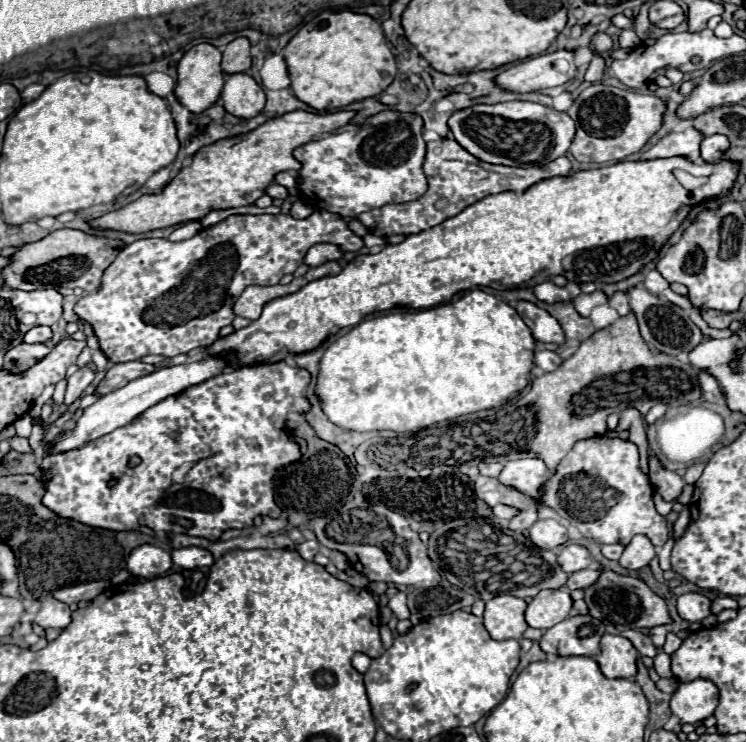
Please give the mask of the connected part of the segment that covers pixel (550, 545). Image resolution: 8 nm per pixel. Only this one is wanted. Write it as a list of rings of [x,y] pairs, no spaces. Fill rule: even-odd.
[[[538,520],[530,528],[530,540],[540,548],[540,550],[556,550],[562,544],[568,542],[566,526],[560,524],[558,520]]]

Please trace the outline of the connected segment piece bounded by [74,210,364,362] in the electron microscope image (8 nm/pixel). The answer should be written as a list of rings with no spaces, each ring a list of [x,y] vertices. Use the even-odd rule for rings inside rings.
[[[316,210],[304,220],[294,220],[290,214],[234,214],[212,228],[202,228],[196,236],[182,242],[170,242],[166,238],[136,240],[118,252],[116,260],[104,272],[100,288],[82,296],[74,312],[92,324],[94,334],[100,338],[100,350],[110,362],[138,360],[148,354],[188,354],[194,348],[210,346],[218,338],[220,328],[232,324],[232,306],[246,286],[278,284],[284,274],[292,274],[302,264],[308,248],[318,242],[336,244],[342,252],[358,252],[364,246],[362,238],[350,232],[338,214],[326,210]]]

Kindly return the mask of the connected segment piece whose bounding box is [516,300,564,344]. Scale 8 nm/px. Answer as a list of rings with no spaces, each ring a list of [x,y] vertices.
[[[520,300],[516,304],[516,312],[524,320],[524,324],[530,328],[534,340],[538,340],[538,342],[554,342],[554,344],[564,342],[564,332],[560,328],[560,324],[544,308],[540,308],[540,306],[532,304],[532,302]]]

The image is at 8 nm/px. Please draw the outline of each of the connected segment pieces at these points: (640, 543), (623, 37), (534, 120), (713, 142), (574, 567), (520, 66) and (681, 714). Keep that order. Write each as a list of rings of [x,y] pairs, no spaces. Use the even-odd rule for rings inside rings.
[[[638,534],[632,538],[632,542],[624,548],[622,556],[620,556],[620,564],[628,570],[640,570],[644,566],[648,566],[648,562],[656,556],[656,550],[652,546],[652,542],[644,536]]]
[[[632,28],[622,30],[622,34],[620,34],[620,46],[622,48],[634,48],[638,44],[640,44],[640,38],[636,36],[636,32]]]
[[[498,102],[474,104],[456,110],[448,118],[448,128],[454,140],[472,156],[504,166],[542,166],[558,156],[564,156],[572,144],[576,124],[566,112],[536,104],[536,102]]]
[[[722,134],[706,136],[706,138],[702,140],[702,146],[700,146],[702,158],[704,158],[706,162],[718,162],[728,148],[730,148],[730,140],[728,140],[726,136],[722,136]]]
[[[566,544],[564,548],[560,548],[558,550],[558,562],[568,574],[584,570],[584,568],[594,564],[588,548],[582,544]]]
[[[558,50],[552,54],[540,54],[514,64],[500,72],[494,84],[506,92],[536,92],[552,86],[566,84],[576,76],[574,52]]]
[[[704,678],[682,682],[670,700],[670,710],[680,718],[682,724],[700,724],[714,714],[716,706],[718,686]]]

